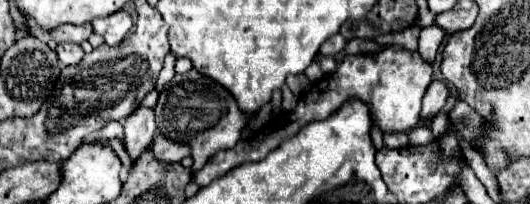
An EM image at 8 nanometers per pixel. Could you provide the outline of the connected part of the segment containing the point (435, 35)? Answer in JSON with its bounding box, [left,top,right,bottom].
[420,26,446,60]

